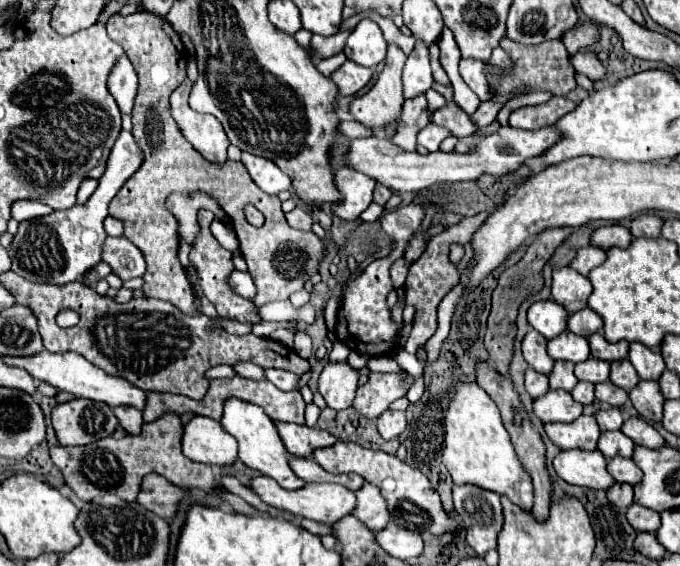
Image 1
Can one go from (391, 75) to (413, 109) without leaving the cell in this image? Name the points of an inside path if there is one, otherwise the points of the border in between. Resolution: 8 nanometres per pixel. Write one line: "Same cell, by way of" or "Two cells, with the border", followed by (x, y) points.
Two cells, with the border (395, 123), (401, 118), (402, 108), (404, 102), (406, 101), (406, 98)

